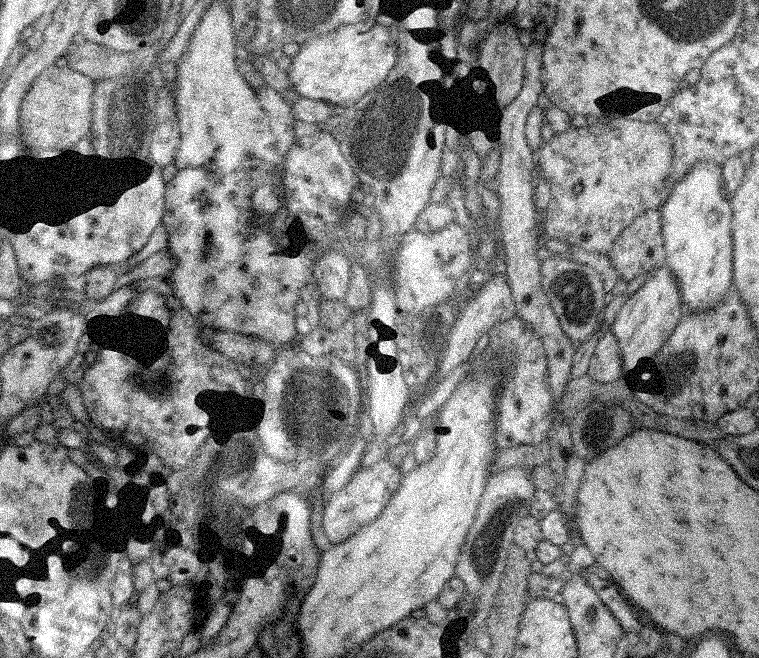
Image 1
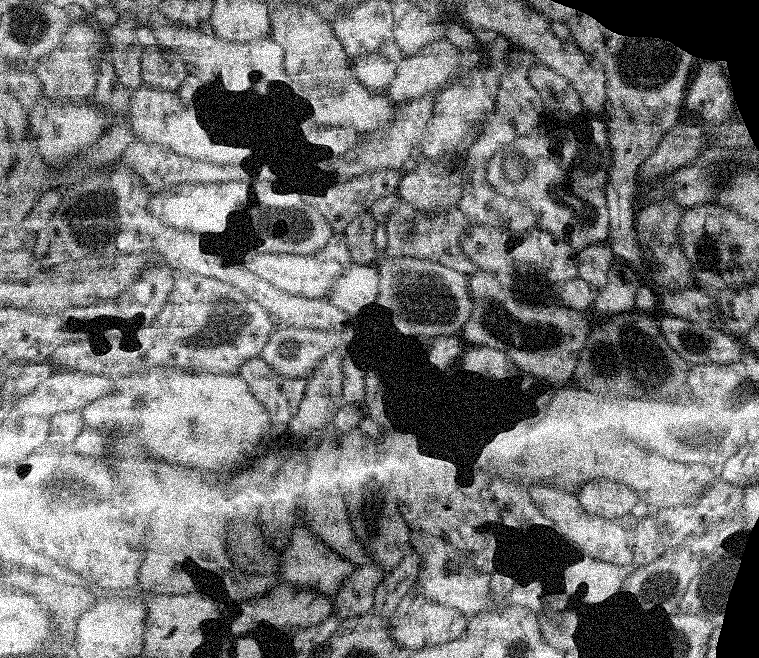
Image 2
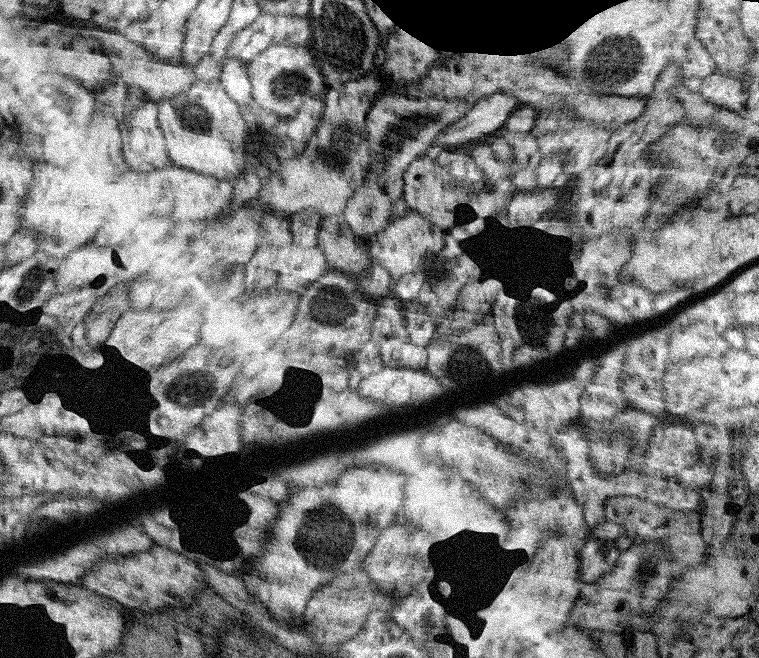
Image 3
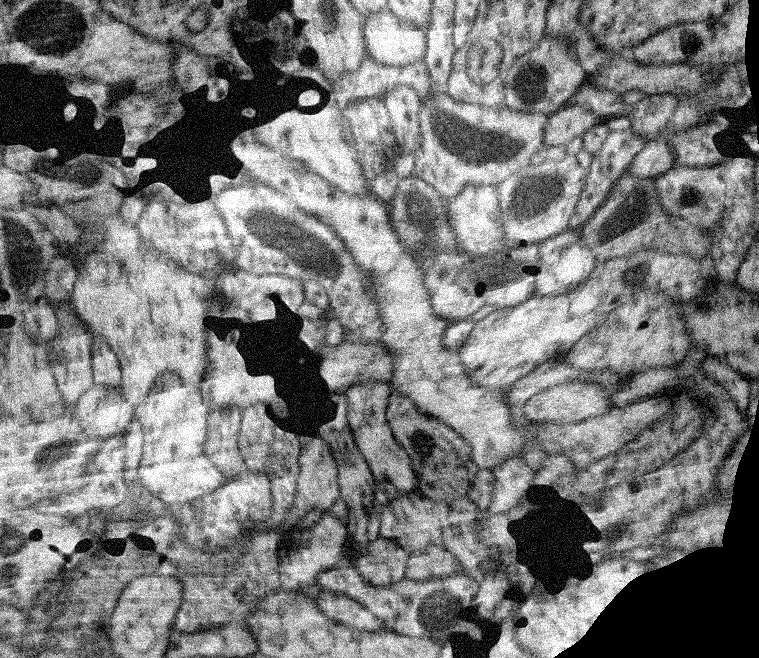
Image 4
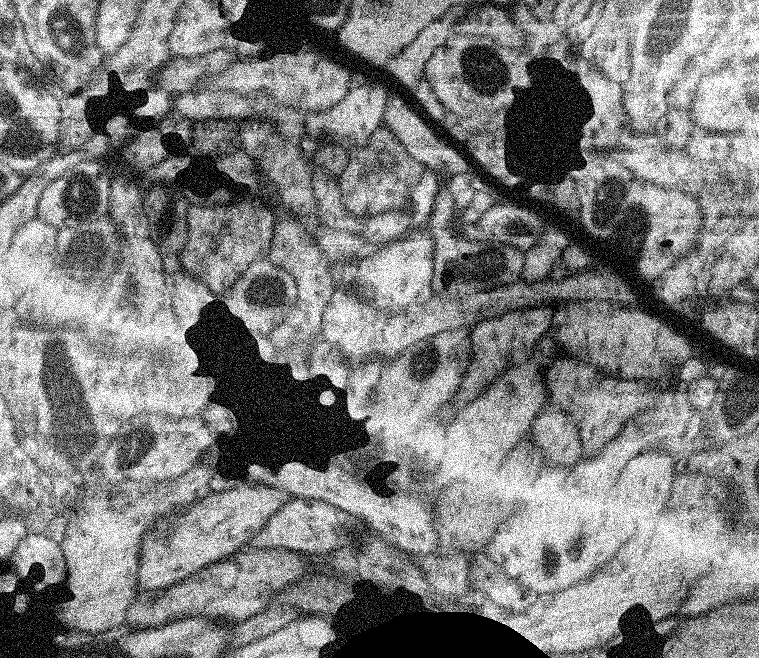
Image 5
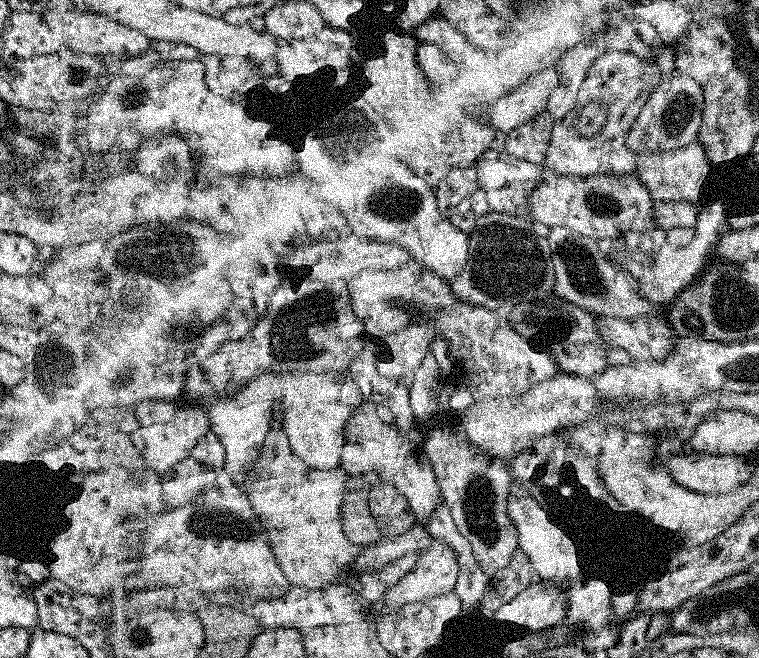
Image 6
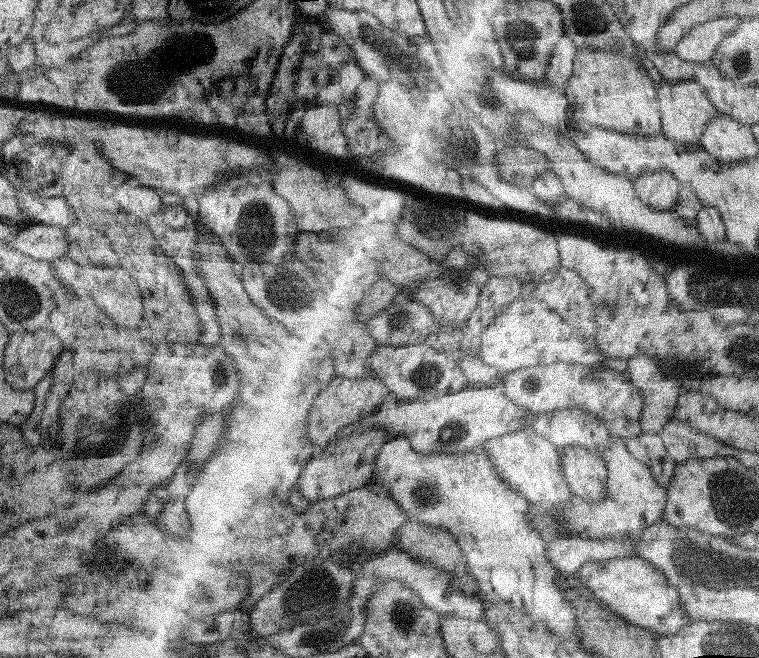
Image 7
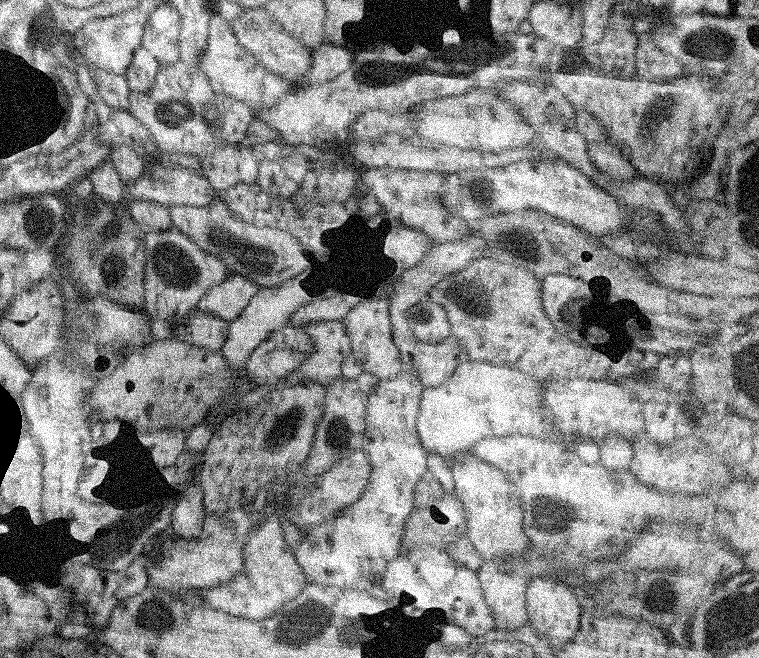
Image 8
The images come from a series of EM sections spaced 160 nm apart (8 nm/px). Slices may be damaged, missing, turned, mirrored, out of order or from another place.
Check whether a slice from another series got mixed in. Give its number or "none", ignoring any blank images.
1

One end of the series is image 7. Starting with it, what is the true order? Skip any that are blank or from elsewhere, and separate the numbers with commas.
7, 3, 5, 8, 2, 6, 4

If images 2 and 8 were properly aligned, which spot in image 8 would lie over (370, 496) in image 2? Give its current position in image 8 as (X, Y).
(334, 448)

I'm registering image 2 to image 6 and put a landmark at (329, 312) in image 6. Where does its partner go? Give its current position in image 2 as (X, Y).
(216, 309)

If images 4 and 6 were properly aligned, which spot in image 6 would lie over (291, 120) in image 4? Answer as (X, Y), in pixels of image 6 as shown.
(384, 191)

